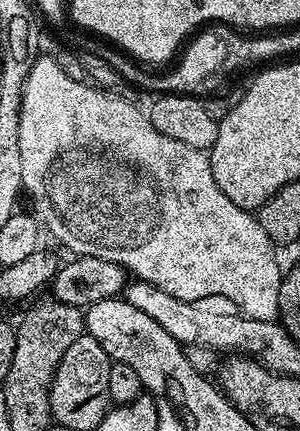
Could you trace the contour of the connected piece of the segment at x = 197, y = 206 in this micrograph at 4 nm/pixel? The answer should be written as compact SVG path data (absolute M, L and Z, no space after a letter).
M42 56L33 61L26 81L22 84L22 101L18 111L18 145L20 146L20 174L22 175L22 192L30 195L34 203L33 215L48 233L51 232L66 248L71 248L74 256L91 256L104 258L108 262L116 262L127 273L137 279L147 280L160 290L172 294L181 300L199 300L205 296L217 296L230 301L231 305L243 316L254 320L278 320L278 291L284 275L284 268L278 265L274 257L276 245L264 234L257 215L253 211L236 206L220 186L216 186L216 178L212 178L210 157L206 152L196 150L192 146L184 146L184 142L176 142L176 138L167 138L152 126L149 115L137 108L136 103L124 97L116 97L112 93L102 92L90 85L73 81L66 73L65 67L59 65L50 56Z

